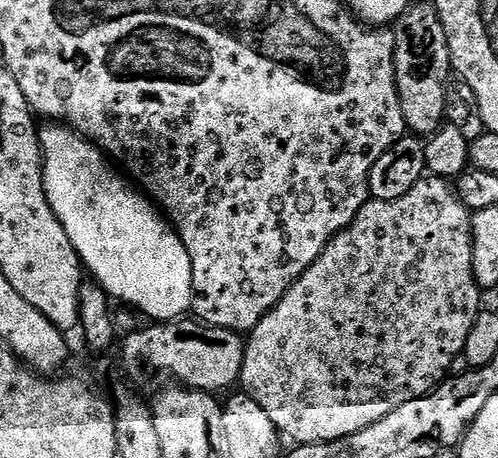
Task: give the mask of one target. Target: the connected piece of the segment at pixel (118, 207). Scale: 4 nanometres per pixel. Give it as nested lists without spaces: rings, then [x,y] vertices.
[[[63,124],[45,126],[48,127],[40,130],[40,147],[44,153],[46,200],[50,200],[54,216],[66,228],[66,236],[70,236],[83,269],[92,273],[89,275],[108,293],[109,299],[144,313],[153,323],[183,319],[192,308],[192,265],[167,217],[123,173],[115,170],[117,167],[100,147]]]

